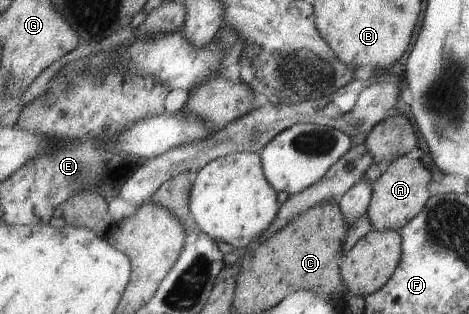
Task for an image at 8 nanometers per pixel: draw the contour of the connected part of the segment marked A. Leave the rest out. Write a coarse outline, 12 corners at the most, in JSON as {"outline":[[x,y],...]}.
{"outline":[[396,158],[373,183],[376,230],[402,231],[424,211],[432,171]]}

